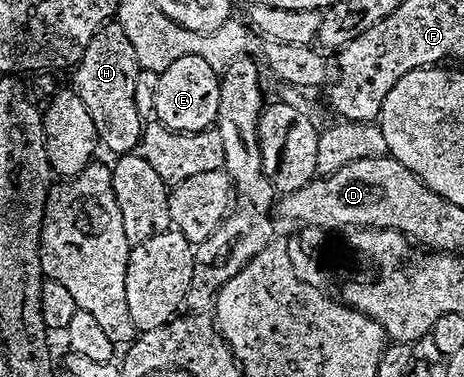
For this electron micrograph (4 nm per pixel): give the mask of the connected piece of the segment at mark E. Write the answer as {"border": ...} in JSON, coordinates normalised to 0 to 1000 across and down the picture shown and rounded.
{"border":[[[394,146],[394,156],[377,156],[377,167],[369,167],[369,178],[360,178],[349,194],[338,196],[334,284],[328,308],[349,332],[388,353],[418,353],[448,342],[468,318],[474,228],[476,207],[470,186],[459,183],[455,167],[446,167],[446,156],[438,156],[438,146]]]}

